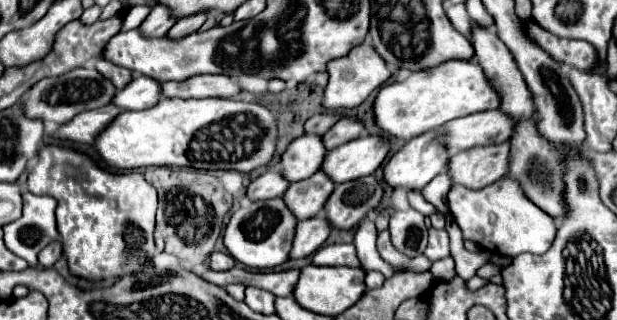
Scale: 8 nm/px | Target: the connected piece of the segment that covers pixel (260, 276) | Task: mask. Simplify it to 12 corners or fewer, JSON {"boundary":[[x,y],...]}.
{"boundary":[[241,267],[207,271],[215,285],[243,283],[291,297],[299,269],[255,273]]}

